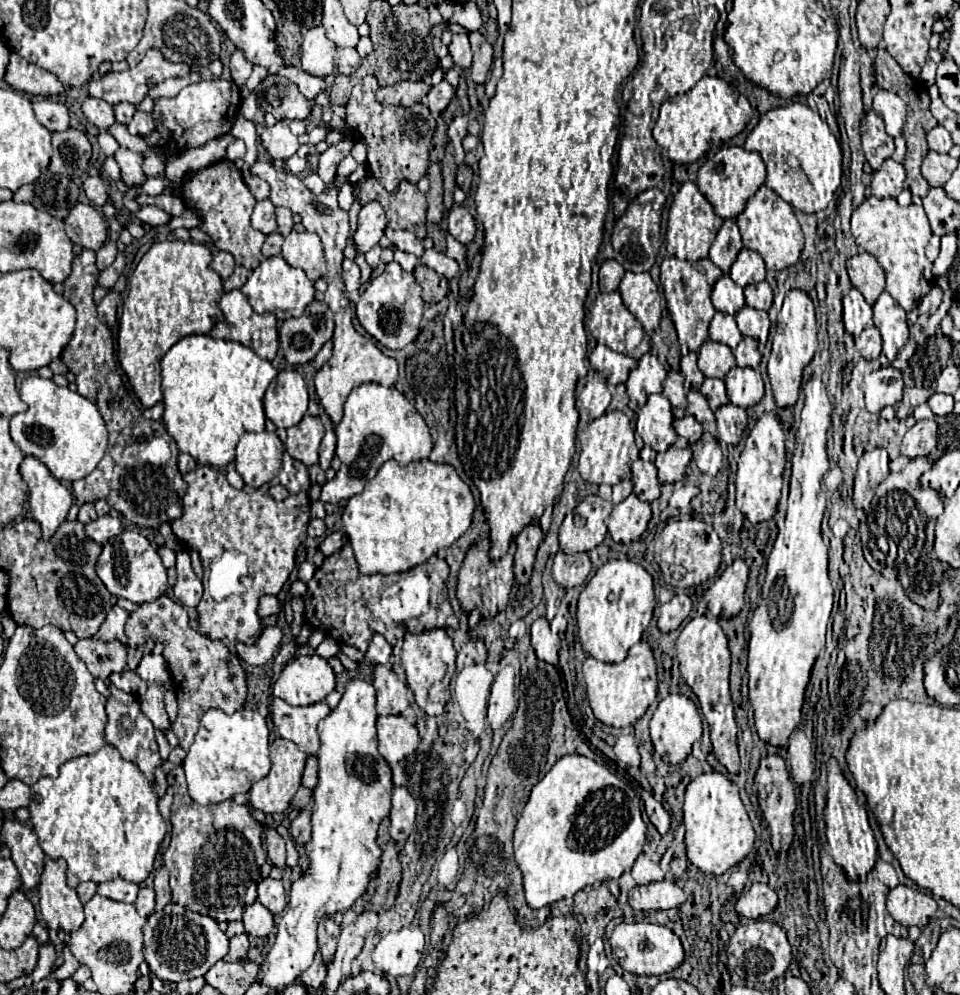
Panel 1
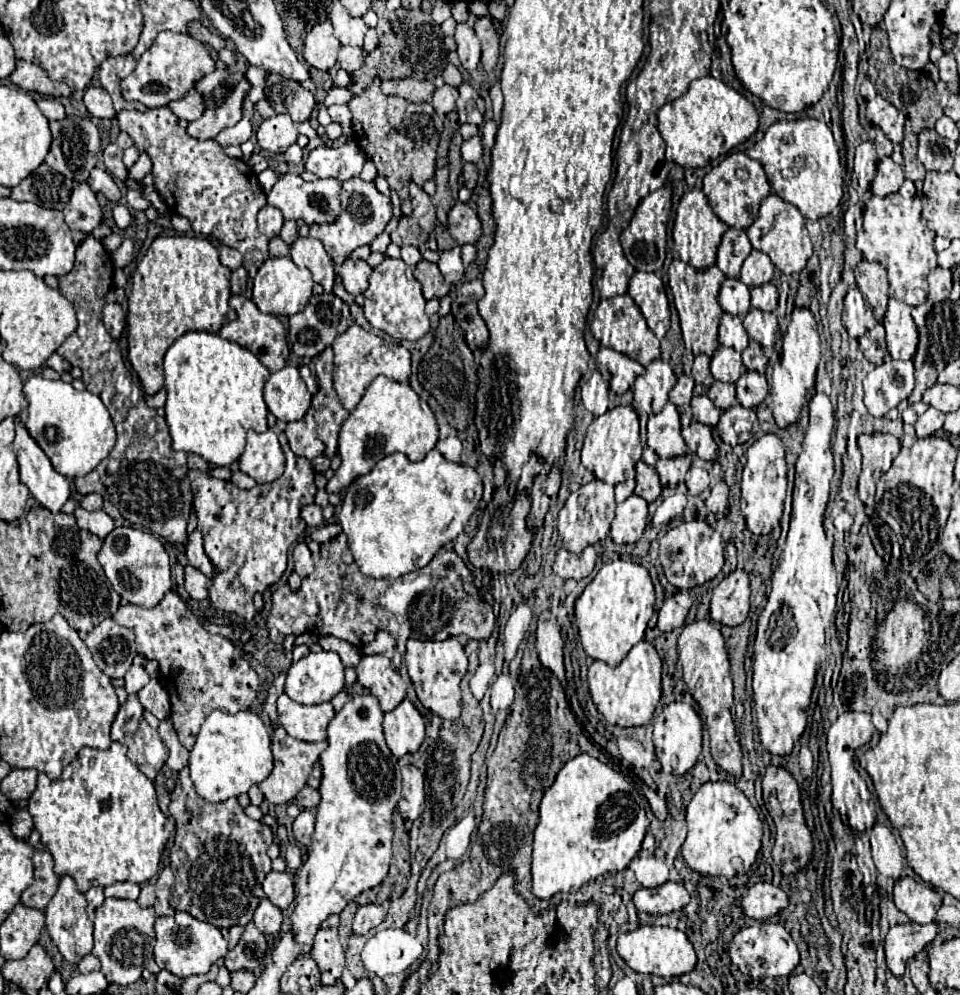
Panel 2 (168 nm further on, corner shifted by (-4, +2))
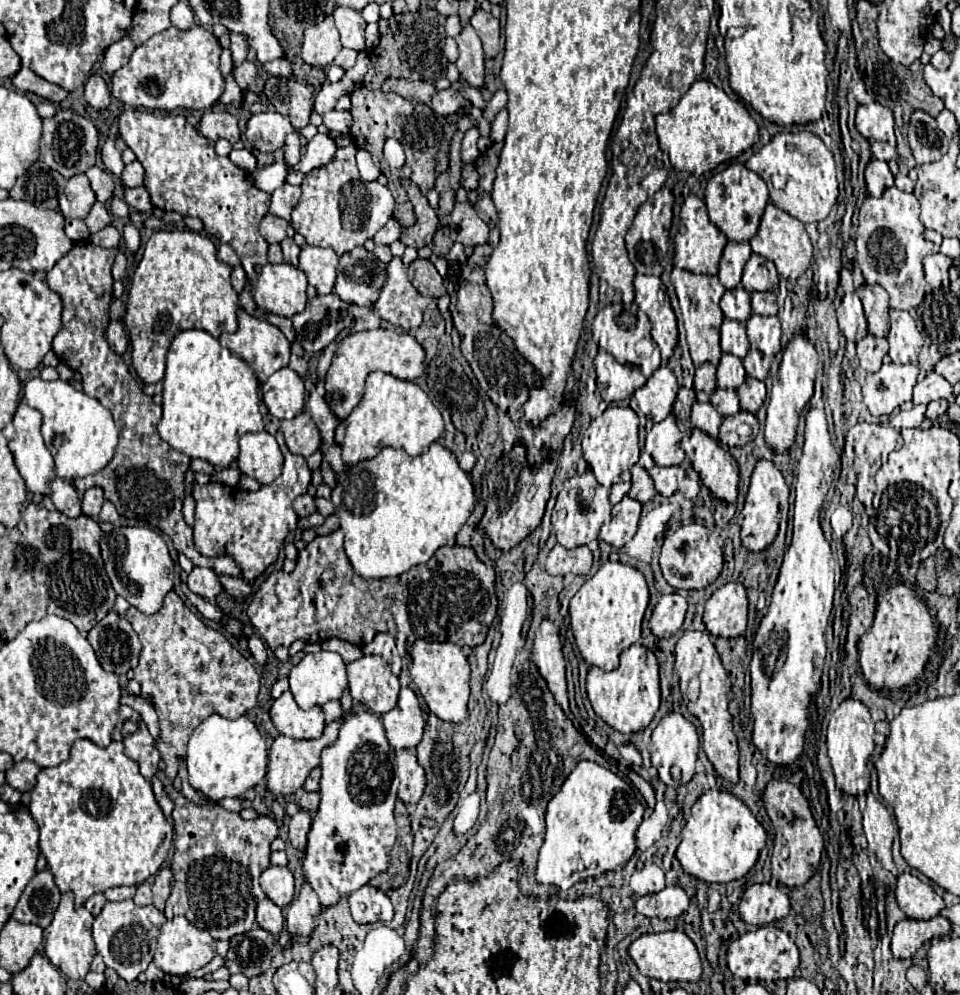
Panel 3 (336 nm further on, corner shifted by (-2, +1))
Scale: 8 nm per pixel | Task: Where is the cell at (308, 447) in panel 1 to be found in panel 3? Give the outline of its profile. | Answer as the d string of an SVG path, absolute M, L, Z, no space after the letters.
M306 411L290 421L282 421L280 429L284 433L290 453L294 455L310 457L320 447L320 433L316 429L316 423Z

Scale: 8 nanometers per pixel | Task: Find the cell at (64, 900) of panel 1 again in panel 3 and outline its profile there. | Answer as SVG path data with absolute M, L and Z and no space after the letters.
M64 893L58 909L54 913L52 923L44 931L46 957L52 961L52 965L56 965L70 979L84 979L86 973L90 971L90 963L96 955L94 939L92 939L92 921L94 921L94 917L88 911L76 911L74 895Z

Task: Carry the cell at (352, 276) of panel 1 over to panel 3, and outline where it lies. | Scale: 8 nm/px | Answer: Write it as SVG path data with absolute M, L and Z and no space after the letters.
M354 247L340 257L334 293L354 305L372 307L386 283L386 263L378 261L372 251Z

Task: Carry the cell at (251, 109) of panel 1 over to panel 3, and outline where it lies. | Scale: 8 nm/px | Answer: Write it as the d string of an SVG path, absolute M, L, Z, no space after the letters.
M242 149L242 151L231 151L230 153L231 161L238 165L240 169L252 173L256 169L256 159L252 157L252 153L248 149Z

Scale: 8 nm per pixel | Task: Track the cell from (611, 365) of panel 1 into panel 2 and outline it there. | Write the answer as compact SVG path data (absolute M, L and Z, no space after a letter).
M606 346L600 348L596 366L600 374L604 376L604 380L608 380L610 390L616 394L624 394L634 384L636 376L644 372L644 366L640 362L628 358L626 354L616 352L614 348L606 348Z

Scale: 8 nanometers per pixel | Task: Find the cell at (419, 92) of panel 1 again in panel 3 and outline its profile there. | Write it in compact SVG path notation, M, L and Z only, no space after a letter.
M388 79L382 85L382 91L394 91L398 95L402 95L408 101L416 101L416 103L430 103L432 95L436 93L434 85L428 81L410 81L410 79Z

